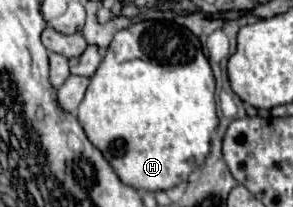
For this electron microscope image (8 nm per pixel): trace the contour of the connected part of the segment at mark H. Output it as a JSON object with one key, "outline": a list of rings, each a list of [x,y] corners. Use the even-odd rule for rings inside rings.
{"outline":[[[144,20],[116,32],[102,64],[90,78],[86,96],[78,106],[78,120],[88,140],[106,156],[120,180],[136,190],[168,190],[188,180],[196,158],[206,158],[210,136],[218,126],[214,104],[214,74],[200,40],[184,26],[166,20]]]}

